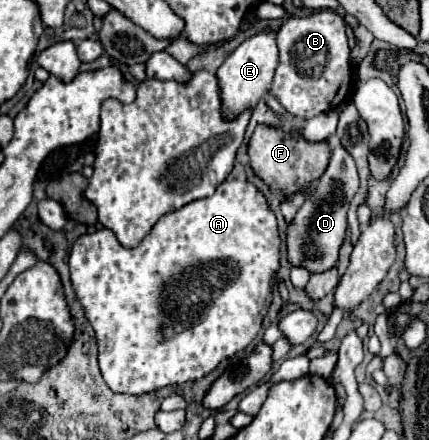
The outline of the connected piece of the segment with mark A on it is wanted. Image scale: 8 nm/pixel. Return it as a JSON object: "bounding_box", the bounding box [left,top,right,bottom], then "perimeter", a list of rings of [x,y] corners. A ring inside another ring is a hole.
{"bounding_box":[70,179,280,395],"perimeter":[[[232,179],[232,181],[224,181],[218,185],[216,193],[212,197],[206,199],[198,199],[192,201],[176,211],[166,213],[154,227],[152,231],[142,239],[140,245],[126,249],[120,245],[120,241],[116,239],[114,231],[110,229],[100,229],[94,233],[86,233],[82,235],[70,251],[70,277],[72,277],[72,285],[78,293],[78,299],[82,301],[84,309],[86,309],[86,317],[90,321],[90,325],[94,325],[96,337],[98,337],[98,361],[100,361],[100,371],[102,377],[106,381],[106,385],[116,391],[116,393],[126,393],[126,395],[144,395],[144,393],[152,393],[158,391],[162,387],[170,387],[170,385],[182,385],[188,381],[200,381],[202,377],[206,377],[210,371],[214,371],[224,359],[232,357],[234,353],[246,349],[252,339],[258,335],[260,327],[262,327],[262,313],[264,307],[270,303],[272,297],[272,287],[276,283],[276,273],[280,269],[280,233],[278,233],[278,223],[276,223],[276,215],[272,213],[266,197],[258,191],[256,185],[252,185],[250,181],[240,181],[240,179]],[[190,271],[194,271],[194,321],[190,321],[190,325],[174,325],[174,321],[170,321],[170,317],[166,317],[166,309],[162,309],[162,293],[166,293],[166,285],[174,285],[174,281],[180,281],[182,277],[186,277]]]}

